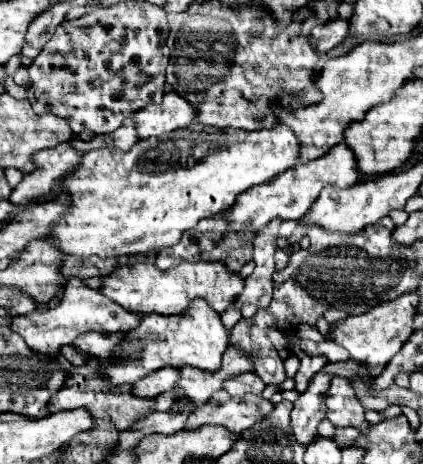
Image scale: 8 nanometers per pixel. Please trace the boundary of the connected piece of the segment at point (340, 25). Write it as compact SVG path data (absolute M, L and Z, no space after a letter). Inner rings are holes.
M335 18L335 20L325 22L323 26L313 28L311 40L315 40L315 48L319 48L319 52L323 54L335 48L337 44L341 44L347 34L349 34L349 20Z

